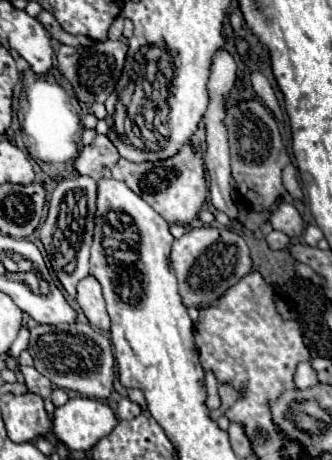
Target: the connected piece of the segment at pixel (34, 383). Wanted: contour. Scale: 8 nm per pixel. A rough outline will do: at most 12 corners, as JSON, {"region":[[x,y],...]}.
{"region":[[18,363],[27,389],[43,398],[49,420],[55,406],[50,380],[34,369]]}

